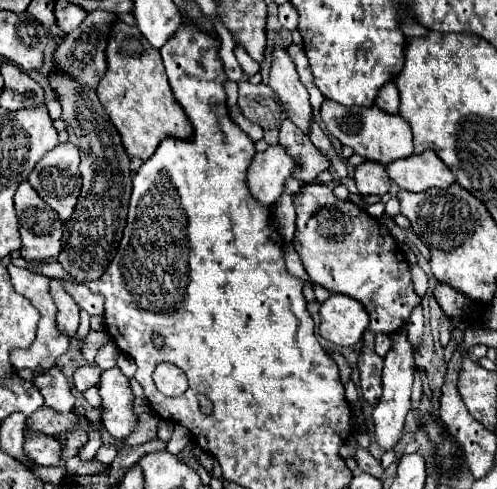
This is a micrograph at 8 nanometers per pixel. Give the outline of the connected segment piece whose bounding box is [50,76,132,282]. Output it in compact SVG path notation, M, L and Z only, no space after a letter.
M52 76L50 86L60 94L60 104L64 110L62 120L66 122L70 142L78 146L82 156L82 192L74 214L64 224L62 252L58 256L58 262L78 282L90 282L100 278L114 258L118 242L122 238L122 230L126 226L128 200L132 192L130 158L120 142L118 130L114 128L94 90L60 76Z

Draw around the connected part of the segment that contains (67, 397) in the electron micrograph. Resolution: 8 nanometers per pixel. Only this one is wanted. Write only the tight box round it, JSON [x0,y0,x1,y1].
[34,366,74,412]

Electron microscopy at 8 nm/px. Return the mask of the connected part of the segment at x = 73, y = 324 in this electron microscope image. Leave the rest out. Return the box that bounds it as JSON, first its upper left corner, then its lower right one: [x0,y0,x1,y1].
[50,278,80,338]

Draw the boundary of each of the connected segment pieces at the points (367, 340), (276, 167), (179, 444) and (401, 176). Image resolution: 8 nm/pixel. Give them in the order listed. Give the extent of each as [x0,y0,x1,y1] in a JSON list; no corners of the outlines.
[[294,184,420,406],[248,144,294,206],[168,424,190,454],[386,150,454,192]]

